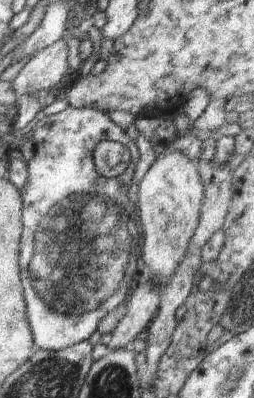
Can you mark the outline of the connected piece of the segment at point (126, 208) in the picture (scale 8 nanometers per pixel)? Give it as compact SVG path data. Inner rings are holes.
M68 106L66 110L59 114L52 114L44 119L40 118L34 128L34 157L27 162L28 165L28 182L26 186L20 189L22 194L22 202L24 202L24 210L22 210L23 232L21 235L19 250L20 250L20 271L22 274L22 287L24 302L26 304L26 320L32 332L32 338L35 349L43 349L46 351L60 351L74 344L79 344L83 341L88 341L90 336L98 329L100 320L111 312L122 302L127 301L129 291L137 284L138 277L149 276L150 268L144 262L141 256L142 241L144 234L141 224L137 223L137 210L135 205L127 202L128 190L132 184L132 178L139 161L139 150L133 139L132 132L122 130L118 124L111 120L106 113L92 108L73 108ZM114 141L126 146L129 149L131 160L128 168L121 176L114 178L103 178L96 172L96 164L94 164L94 148L100 142Z

